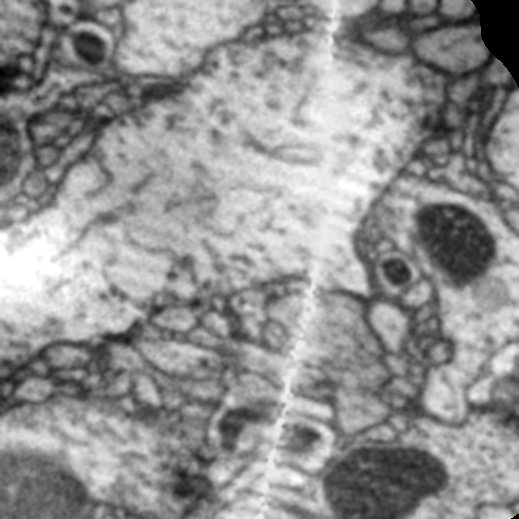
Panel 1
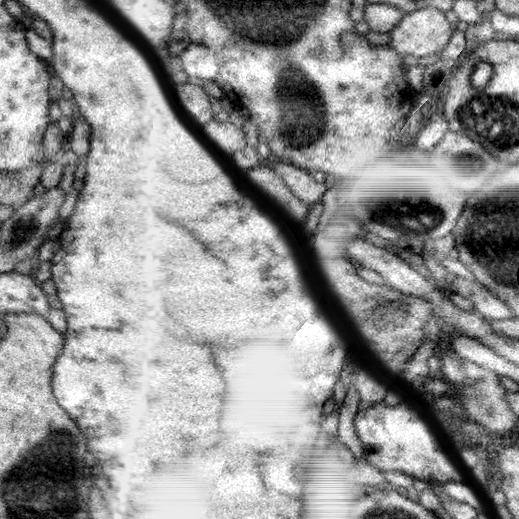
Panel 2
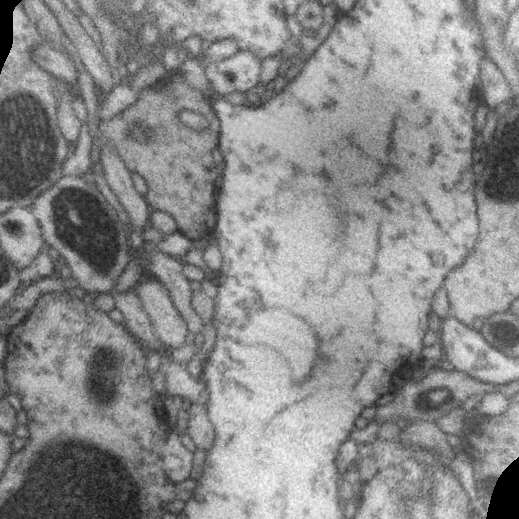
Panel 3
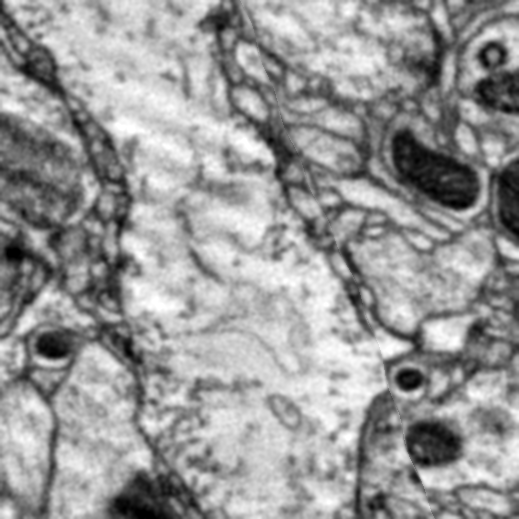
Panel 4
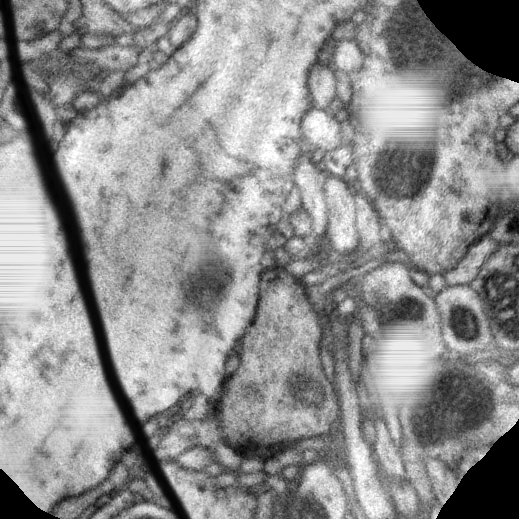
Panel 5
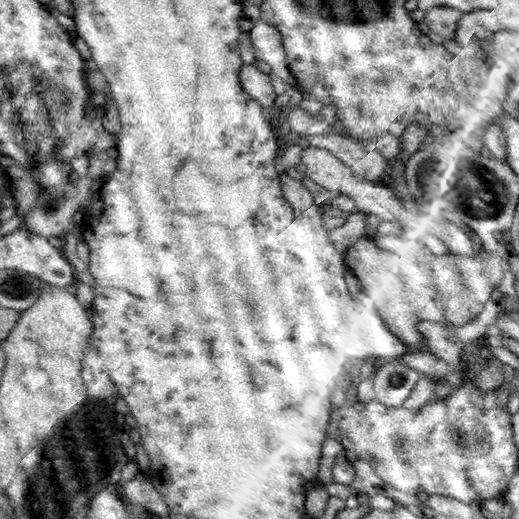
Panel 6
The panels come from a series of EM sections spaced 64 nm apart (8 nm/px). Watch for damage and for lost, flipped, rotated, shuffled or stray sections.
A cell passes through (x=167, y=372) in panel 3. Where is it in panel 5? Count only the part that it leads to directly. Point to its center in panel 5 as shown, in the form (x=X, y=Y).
(x=322, y=129)

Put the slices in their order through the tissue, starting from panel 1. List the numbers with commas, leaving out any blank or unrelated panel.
1, 4, 6, 3, 2, 5

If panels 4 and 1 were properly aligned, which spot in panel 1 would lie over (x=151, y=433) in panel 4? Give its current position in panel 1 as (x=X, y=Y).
(x=223, y=47)

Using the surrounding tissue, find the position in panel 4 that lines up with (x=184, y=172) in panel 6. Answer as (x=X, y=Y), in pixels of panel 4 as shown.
(x=194, y=203)

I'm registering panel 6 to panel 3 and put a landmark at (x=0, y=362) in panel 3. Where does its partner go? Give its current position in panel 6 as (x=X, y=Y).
(x=487, y=46)

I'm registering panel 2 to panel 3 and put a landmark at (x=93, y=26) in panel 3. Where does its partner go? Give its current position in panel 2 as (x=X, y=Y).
(x=490, y=382)

